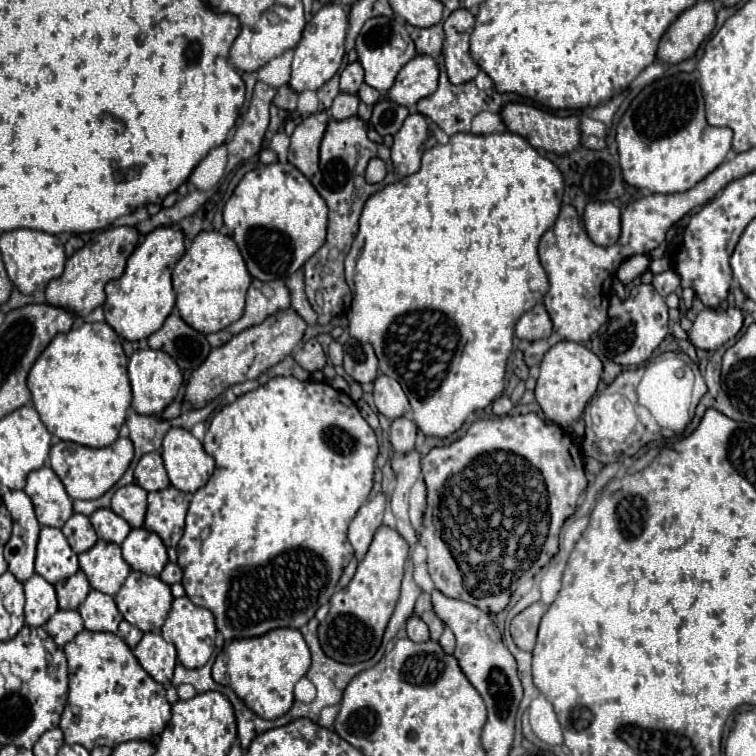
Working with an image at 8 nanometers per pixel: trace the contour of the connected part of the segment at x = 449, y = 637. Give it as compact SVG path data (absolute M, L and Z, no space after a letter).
M445 626L443 636L439 638L439 644L441 644L443 652L447 652L447 654L453 654L455 652L455 636L453 636L453 632L447 626Z

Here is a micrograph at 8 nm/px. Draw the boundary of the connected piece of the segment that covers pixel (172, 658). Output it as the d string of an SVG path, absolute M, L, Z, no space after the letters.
M147 632L135 646L133 654L155 682L159 684L171 682L173 668L177 664L177 652L175 646L167 642L161 634Z

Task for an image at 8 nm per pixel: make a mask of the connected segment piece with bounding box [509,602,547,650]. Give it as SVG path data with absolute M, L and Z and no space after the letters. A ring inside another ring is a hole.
M535 602L511 620L509 630L511 630L513 642L521 650L533 650L535 638L537 638L537 628L539 628L539 622L545 612L547 612L547 606L543 602Z

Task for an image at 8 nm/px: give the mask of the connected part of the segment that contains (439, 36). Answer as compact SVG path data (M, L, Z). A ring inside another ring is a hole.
M441 24L429 26L429 28L413 28L413 26L407 26L407 28L409 28L411 40L415 42L417 54L427 54L433 58L437 58L441 54L441 46L445 40Z

